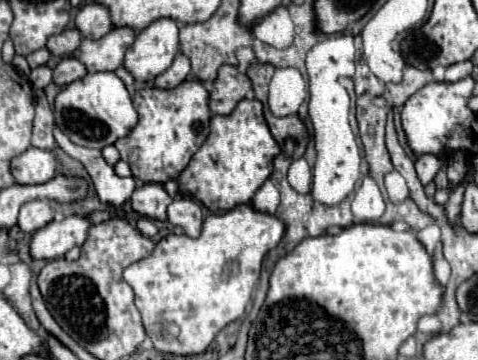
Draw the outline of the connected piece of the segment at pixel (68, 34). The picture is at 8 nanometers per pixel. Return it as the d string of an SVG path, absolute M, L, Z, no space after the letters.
M65 29L59 35L51 35L51 39L47 41L47 49L53 55L65 57L65 55L71 55L79 47L79 43L81 43L79 29Z

